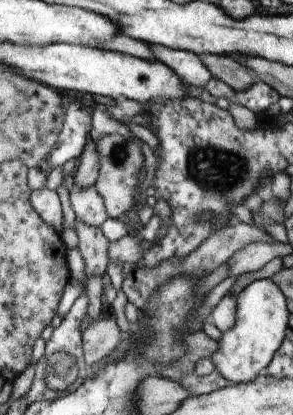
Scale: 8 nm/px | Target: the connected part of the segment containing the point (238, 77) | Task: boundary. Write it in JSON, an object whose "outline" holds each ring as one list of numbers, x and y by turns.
{"outline":[[199,55,199,59,213,75,213,81,223,81,223,85,229,85,233,91,243,91,253,85,253,79,247,75,247,69,231,57]]}

